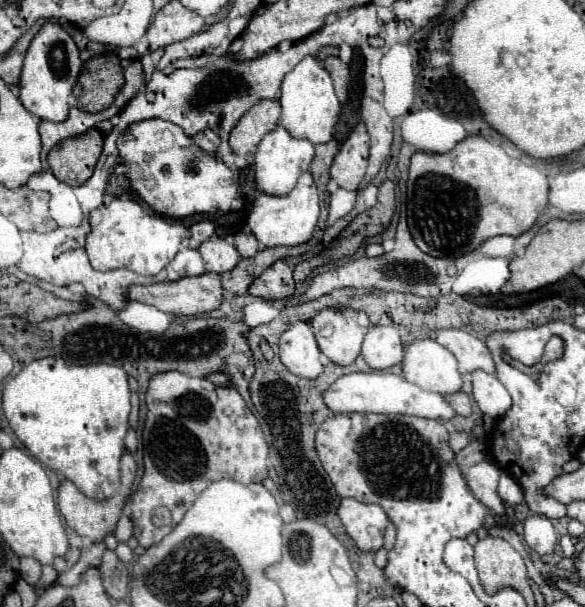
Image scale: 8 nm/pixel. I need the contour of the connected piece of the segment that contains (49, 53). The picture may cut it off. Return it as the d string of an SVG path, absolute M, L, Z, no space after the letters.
M47 23L33 37L29 51L23 61L21 71L21 103L23 107L39 119L47 121L63 121L69 115L69 95L77 83L83 61L79 57L79 49L73 43L71 35L59 23Z

